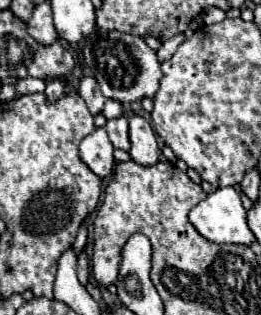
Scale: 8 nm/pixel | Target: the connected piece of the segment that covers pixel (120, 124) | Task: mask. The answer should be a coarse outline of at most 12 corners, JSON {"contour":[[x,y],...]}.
{"contour":[[127,116],[107,120],[105,130],[115,148],[130,150]]}

